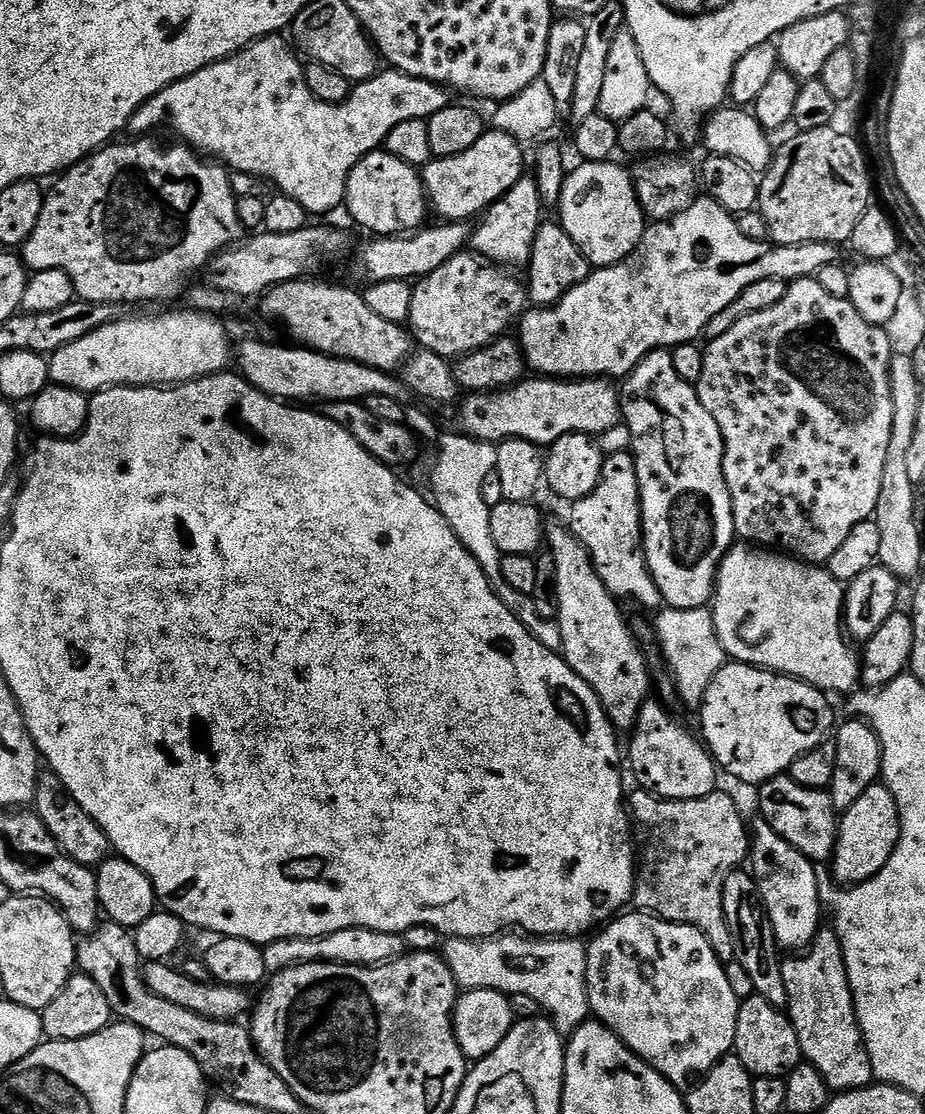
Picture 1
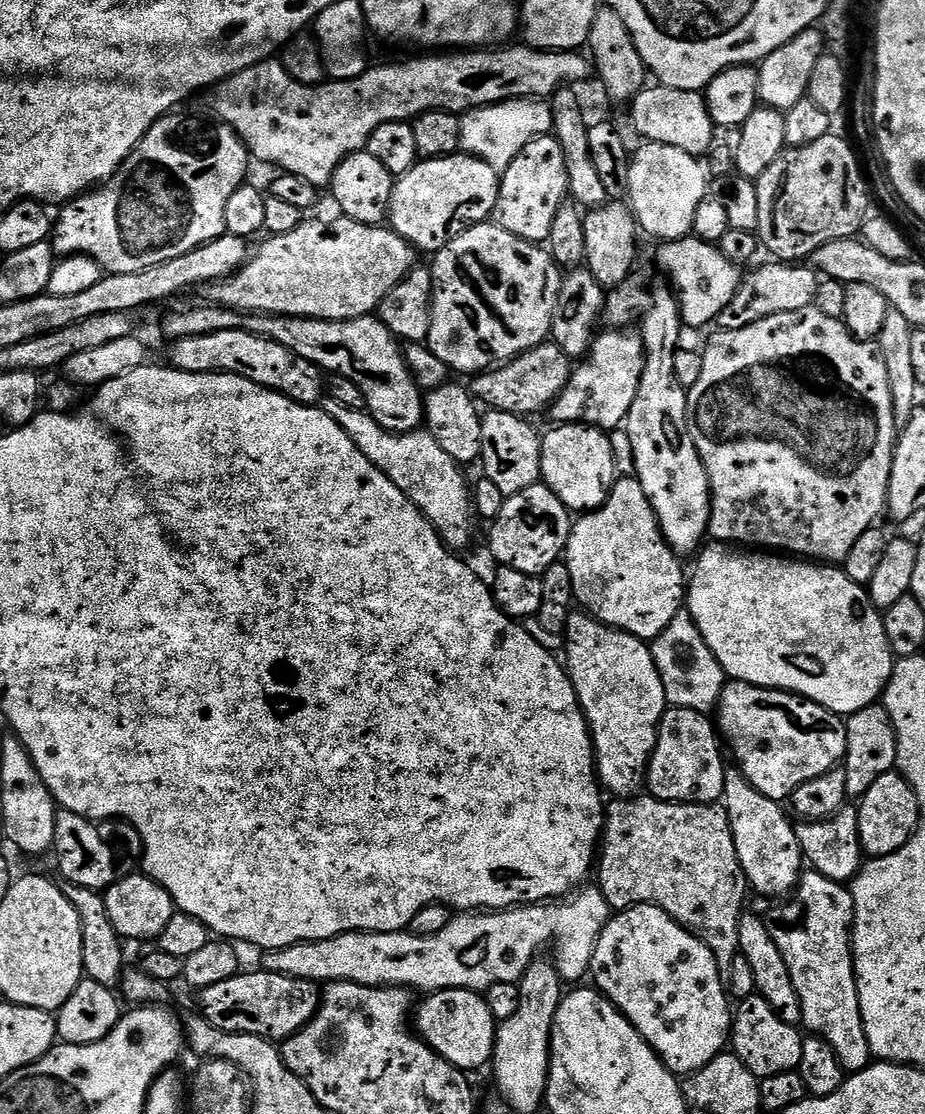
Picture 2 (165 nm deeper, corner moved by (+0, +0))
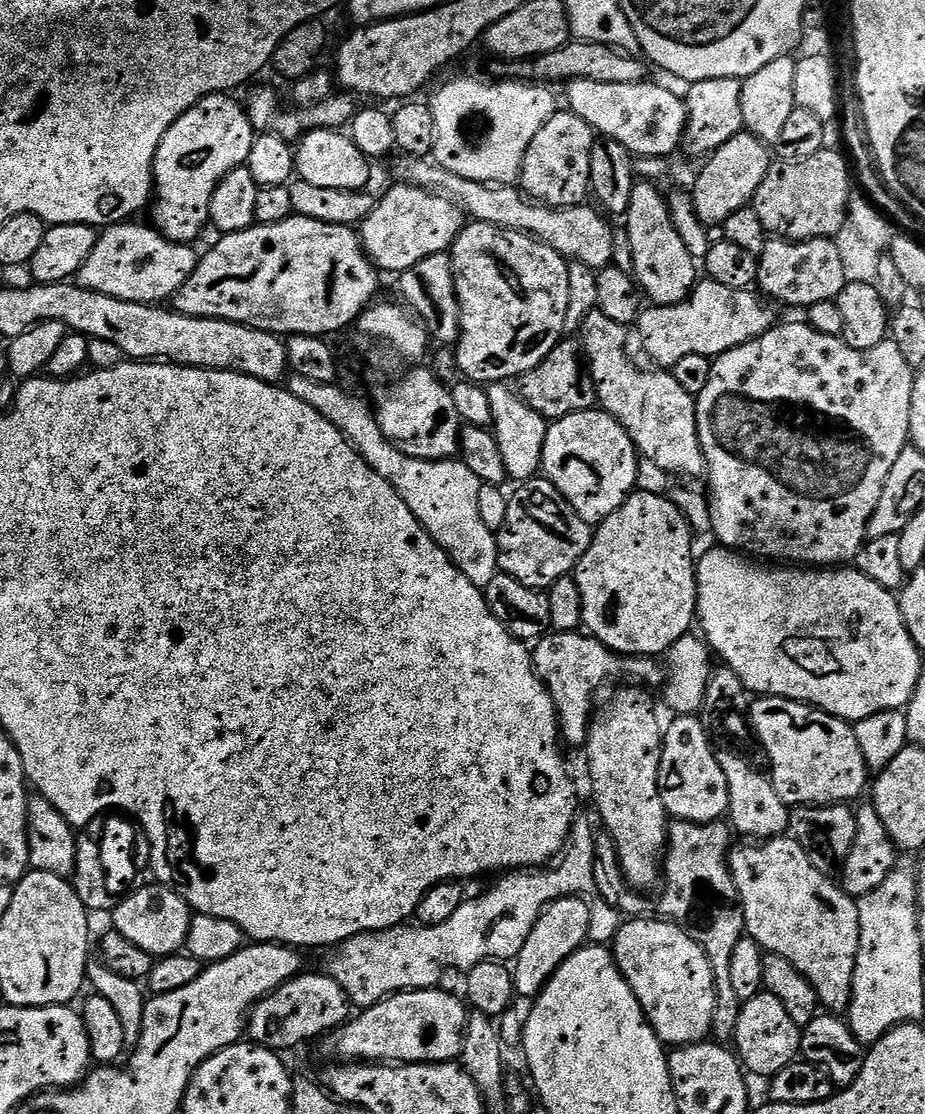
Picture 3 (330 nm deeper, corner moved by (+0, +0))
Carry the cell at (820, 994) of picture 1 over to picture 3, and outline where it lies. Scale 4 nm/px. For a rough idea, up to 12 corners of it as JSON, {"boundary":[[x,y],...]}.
{"boundary":[[797,840],[731,853],[744,931],[829,1013],[852,1005],[858,903]]}

